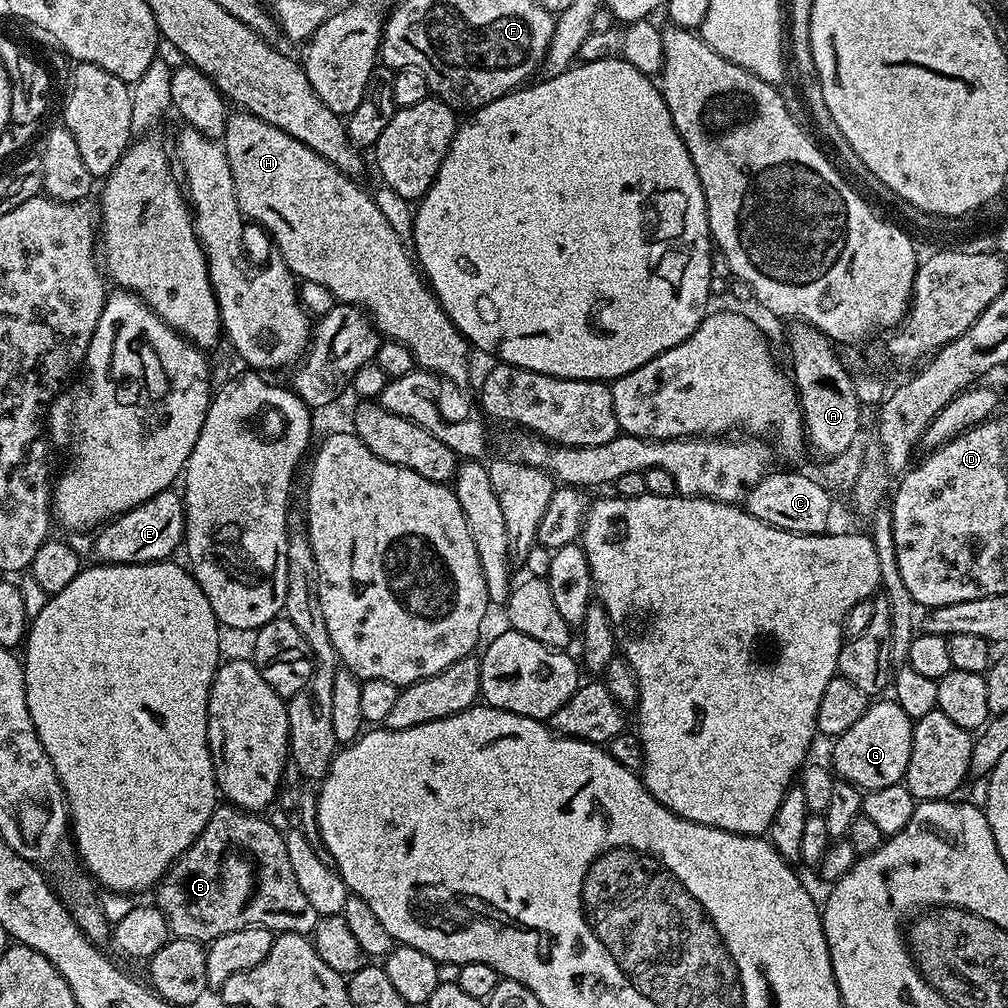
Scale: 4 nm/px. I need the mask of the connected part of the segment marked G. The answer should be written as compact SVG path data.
M884 699L869 703L862 718L858 718L858 722L850 726L850 730L831 741L831 771L839 779L850 782L865 793L901 783L910 762L914 721L908 717L906 710L902 710L902 706L896 704L895 699Z

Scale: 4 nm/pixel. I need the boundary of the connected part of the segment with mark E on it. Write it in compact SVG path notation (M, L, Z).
M176 490L159 492L130 511L109 519L99 532L95 559L101 564L157 564L159 560L169 559L184 542L183 495Z

